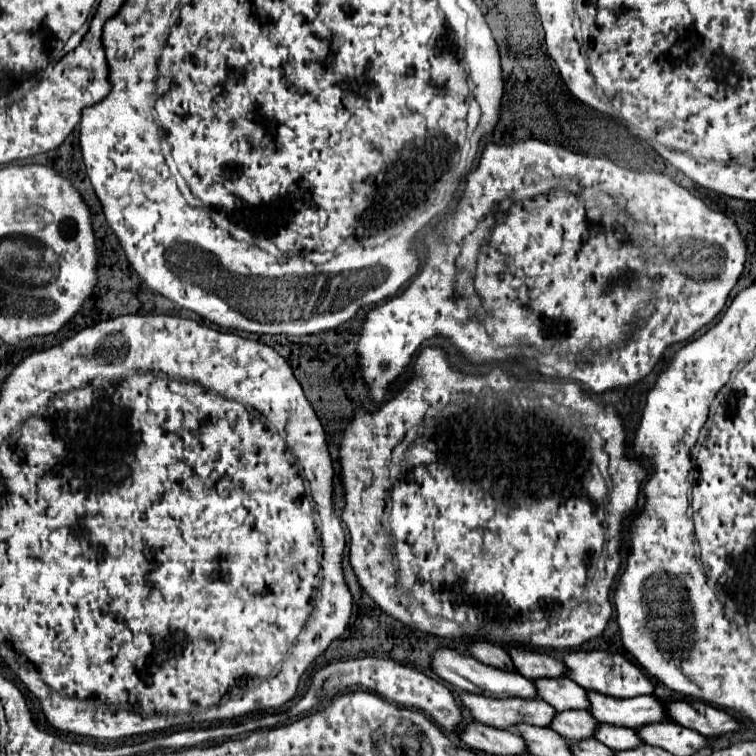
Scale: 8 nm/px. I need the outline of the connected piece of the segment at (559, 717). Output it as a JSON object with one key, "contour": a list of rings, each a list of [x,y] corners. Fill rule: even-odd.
{"contour":[[[579,709],[555,713],[555,721],[551,721],[551,729],[567,737],[569,741],[593,737],[595,727],[597,727],[597,721],[591,717],[591,713],[579,711]]]}

